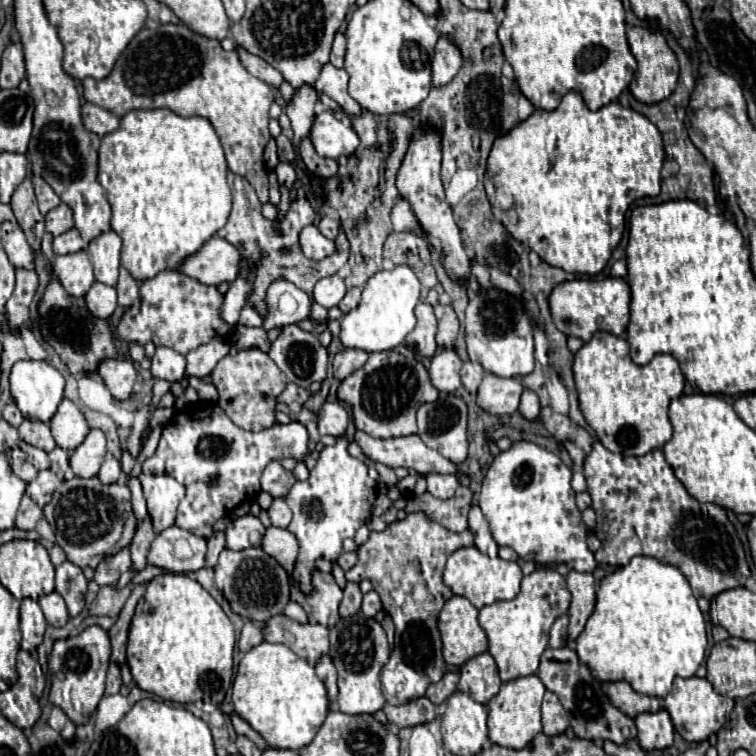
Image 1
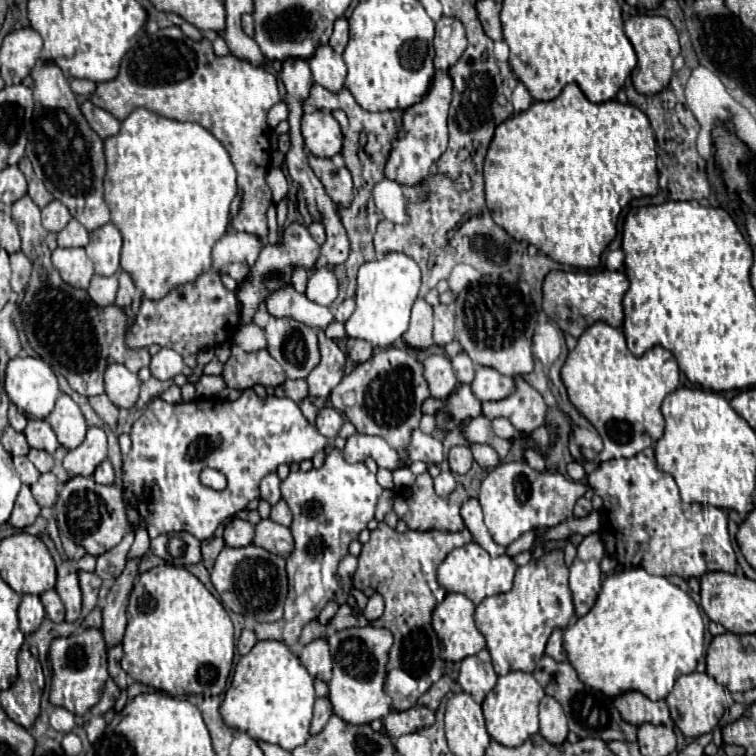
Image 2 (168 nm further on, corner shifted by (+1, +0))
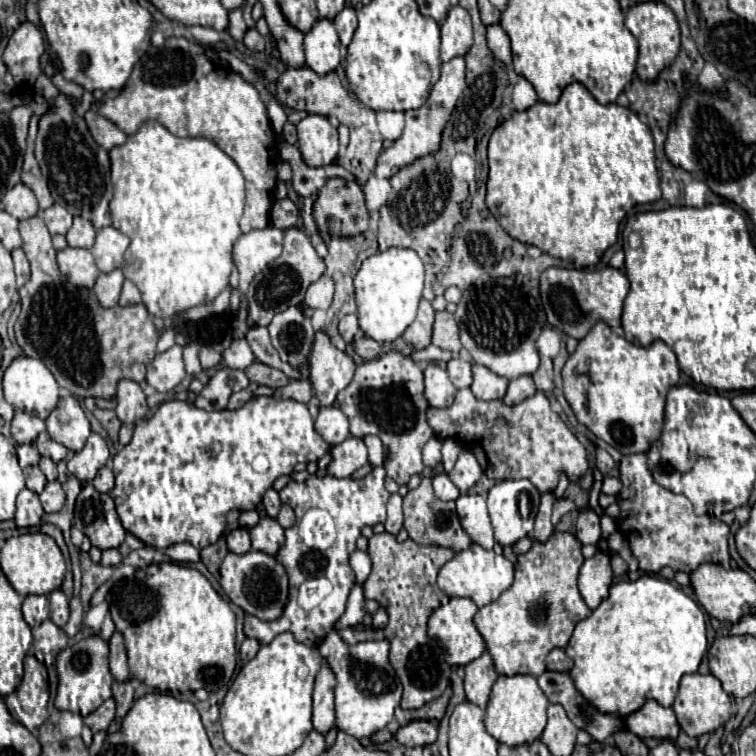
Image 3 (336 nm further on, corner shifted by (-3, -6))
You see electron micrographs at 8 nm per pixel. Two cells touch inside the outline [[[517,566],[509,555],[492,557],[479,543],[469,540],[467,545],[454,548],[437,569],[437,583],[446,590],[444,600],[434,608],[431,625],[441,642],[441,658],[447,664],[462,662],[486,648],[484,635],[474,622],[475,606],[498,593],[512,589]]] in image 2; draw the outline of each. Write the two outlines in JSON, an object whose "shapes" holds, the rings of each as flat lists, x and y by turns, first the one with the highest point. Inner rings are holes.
{"shapes":[[[469,540,467,545,454,548,437,569,437,583,447,593,461,593,468,597,474,605,498,593,506,593,512,589,517,566,509,555,492,557,479,543]],[[447,593,444,600,434,608,431,625,441,642,441,658,447,664,462,662,465,657,470,657,486,648,484,635,476,628,474,622,474,611,474,603,461,593]]]}

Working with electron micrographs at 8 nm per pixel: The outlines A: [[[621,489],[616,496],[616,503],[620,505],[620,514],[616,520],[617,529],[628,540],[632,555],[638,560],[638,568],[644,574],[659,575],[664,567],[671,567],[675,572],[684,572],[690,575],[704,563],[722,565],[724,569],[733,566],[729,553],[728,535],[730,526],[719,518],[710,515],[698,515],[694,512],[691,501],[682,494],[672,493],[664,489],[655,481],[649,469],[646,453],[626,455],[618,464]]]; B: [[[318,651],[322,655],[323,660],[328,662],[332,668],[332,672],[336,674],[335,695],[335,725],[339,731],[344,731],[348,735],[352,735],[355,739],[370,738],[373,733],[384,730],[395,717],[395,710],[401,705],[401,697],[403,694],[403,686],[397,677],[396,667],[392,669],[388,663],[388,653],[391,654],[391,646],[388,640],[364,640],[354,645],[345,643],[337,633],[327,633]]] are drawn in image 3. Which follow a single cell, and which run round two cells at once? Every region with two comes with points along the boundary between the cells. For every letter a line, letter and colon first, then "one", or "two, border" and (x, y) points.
A: one
B: one

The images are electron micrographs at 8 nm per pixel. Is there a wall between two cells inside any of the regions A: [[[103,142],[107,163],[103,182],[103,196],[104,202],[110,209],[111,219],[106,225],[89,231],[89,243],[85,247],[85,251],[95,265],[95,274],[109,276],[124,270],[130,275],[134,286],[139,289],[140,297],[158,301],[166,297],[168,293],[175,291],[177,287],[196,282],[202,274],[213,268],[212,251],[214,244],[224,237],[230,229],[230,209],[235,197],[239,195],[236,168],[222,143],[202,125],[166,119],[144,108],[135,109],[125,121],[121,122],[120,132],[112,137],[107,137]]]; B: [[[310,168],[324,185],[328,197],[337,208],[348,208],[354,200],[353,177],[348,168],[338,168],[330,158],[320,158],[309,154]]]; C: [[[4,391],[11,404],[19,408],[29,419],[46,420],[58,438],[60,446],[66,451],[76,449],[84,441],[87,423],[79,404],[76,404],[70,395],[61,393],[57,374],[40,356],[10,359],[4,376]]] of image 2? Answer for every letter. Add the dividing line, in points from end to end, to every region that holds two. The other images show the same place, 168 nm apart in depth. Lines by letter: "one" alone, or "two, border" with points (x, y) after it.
A: two, border (110, 222), (117, 228), (122, 238), (119, 256), (119, 267), (121, 269)
B: one
C: two, border (61, 393), (55, 400), (52, 410), (45, 417), (46, 419)

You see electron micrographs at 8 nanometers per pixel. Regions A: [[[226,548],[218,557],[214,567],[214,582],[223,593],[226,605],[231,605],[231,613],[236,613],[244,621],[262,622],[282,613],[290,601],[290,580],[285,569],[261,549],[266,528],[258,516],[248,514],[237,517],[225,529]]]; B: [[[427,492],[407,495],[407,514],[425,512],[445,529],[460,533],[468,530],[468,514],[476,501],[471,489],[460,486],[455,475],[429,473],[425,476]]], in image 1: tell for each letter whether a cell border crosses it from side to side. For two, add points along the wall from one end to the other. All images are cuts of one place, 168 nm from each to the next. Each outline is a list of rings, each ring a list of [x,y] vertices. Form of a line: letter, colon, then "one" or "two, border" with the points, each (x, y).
A: two, border (259, 546), (238, 550), (226, 548)
B: two, border (459, 485), (448, 498), (439, 498), (427, 492)

